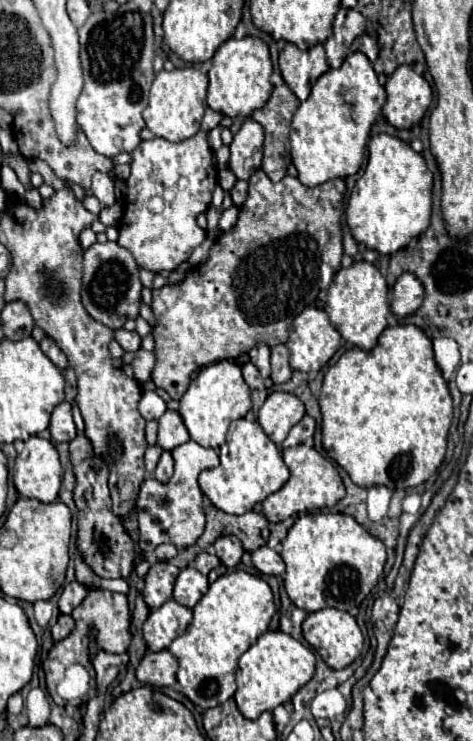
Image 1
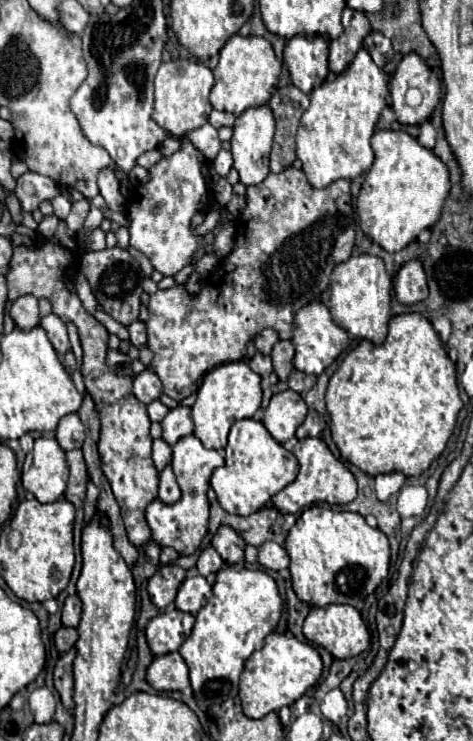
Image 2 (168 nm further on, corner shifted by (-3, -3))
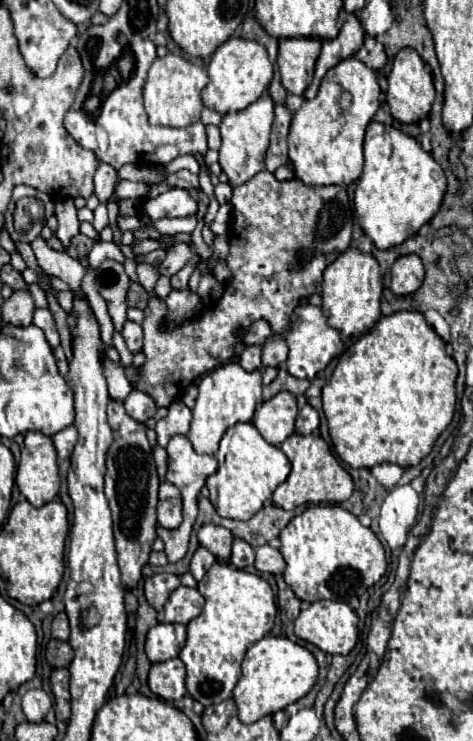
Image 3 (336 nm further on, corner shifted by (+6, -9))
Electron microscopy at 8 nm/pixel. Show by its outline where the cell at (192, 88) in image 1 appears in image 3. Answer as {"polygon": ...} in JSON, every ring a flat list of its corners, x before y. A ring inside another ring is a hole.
{"polygon":[[168,53,166,57,158,57,150,71,144,85,144,107,148,113,150,125,164,125,164,127,188,127,200,121,202,99,200,91,206,87,208,75,206,69,200,65,190,63,184,57]]}

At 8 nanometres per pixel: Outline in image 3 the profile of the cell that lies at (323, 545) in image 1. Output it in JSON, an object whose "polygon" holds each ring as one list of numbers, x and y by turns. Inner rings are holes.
{"polygon":[[314,505,308,507,304,513,296,515,280,533,280,543,280,553,286,561,284,581,298,599,308,603,320,599,340,599,342,603,350,603,350,599,364,595,386,571,384,547,374,535,374,531,364,527,350,511,336,505]]}

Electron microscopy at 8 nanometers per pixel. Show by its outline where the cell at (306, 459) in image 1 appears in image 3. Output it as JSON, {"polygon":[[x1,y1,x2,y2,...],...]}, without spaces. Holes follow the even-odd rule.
{"polygon":[[290,435,280,445,280,449,290,459,292,471,290,471,288,479,282,485,278,485,278,489,274,491,274,495,272,495,274,505,290,511,290,509,296,509,296,507,308,505,308,503,342,503,342,501,350,499,350,495,354,491,354,483,352,483,350,475,346,473,346,469,330,453,330,447,326,445,326,441,322,437]]}

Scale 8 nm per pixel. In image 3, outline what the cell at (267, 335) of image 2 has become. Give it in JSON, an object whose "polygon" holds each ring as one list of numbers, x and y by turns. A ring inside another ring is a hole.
{"polygon":[[256,321,248,331,246,331,246,335,244,335,244,343,246,345,264,345,264,341,268,339,272,335,272,331,270,331,270,327,268,327,268,323,266,321]]}

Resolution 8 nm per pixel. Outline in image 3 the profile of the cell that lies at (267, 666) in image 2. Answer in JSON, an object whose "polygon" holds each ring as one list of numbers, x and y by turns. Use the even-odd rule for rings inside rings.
{"polygon":[[266,635,254,643,242,661,242,677,234,687,234,701,238,707,238,719,242,723,256,723,264,715,272,715,286,709,290,703,302,699,318,679,318,665,314,655,286,637]]}

